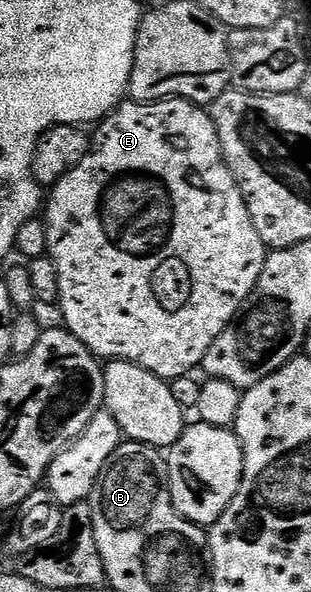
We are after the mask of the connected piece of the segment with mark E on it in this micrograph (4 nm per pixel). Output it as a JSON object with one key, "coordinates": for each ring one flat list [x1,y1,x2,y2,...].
{"coordinates":[[160,99,156,103,125,101,99,124,98,130,100,130,100,132,94,135,94,146,89,150,85,159,74,169,70,169,70,173,66,173,51,188,52,196,50,196,49,199,47,196,46,210,42,215,44,222,48,225,47,258,51,259,58,273,58,289,60,290,58,310,64,314,64,320,62,320,63,326,71,335,78,337,78,341,82,341,82,345,86,345,86,349,90,349,93,355,104,361,124,359,128,363,137,363,142,369,154,373,159,379,171,381,178,378,180,375,187,375,195,372,195,367,197,370,197,368,203,364,206,353,210,349,210,345,214,345,216,338,234,322,237,315,241,314,242,308,251,300,252,293,256,290,256,282,260,280,260,274,264,268,264,260,266,258,266,248,262,241,262,237,258,237,258,229,254,229,254,221,250,221,250,213,246,209,246,201,242,197,240,187,236,183,236,178,232,176,232,171,228,167,228,162,224,160,224,154,220,148,220,138,216,132,216,122,212,120,211,114,209,114,201,104,192,103,189,99]]}

